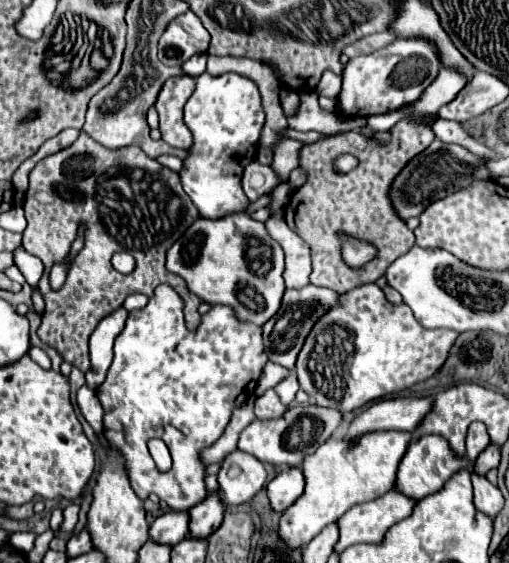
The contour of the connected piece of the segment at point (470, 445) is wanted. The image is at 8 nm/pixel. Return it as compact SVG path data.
M476 421L468 427L468 437L466 437L466 457L468 459L476 459L480 455L480 451L486 449L486 445L490 443L490 435L486 431L486 425Z

